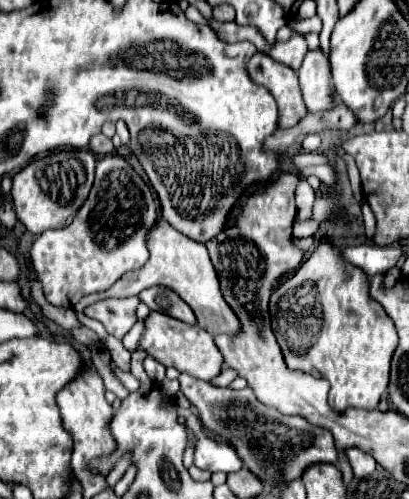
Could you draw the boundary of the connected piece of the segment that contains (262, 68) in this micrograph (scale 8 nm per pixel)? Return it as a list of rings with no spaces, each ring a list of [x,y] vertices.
[[[257,51],[247,61],[247,73],[255,85],[265,87],[275,97],[277,107],[279,107],[281,129],[289,129],[297,125],[307,115],[303,97],[299,93],[297,75],[293,69]]]

